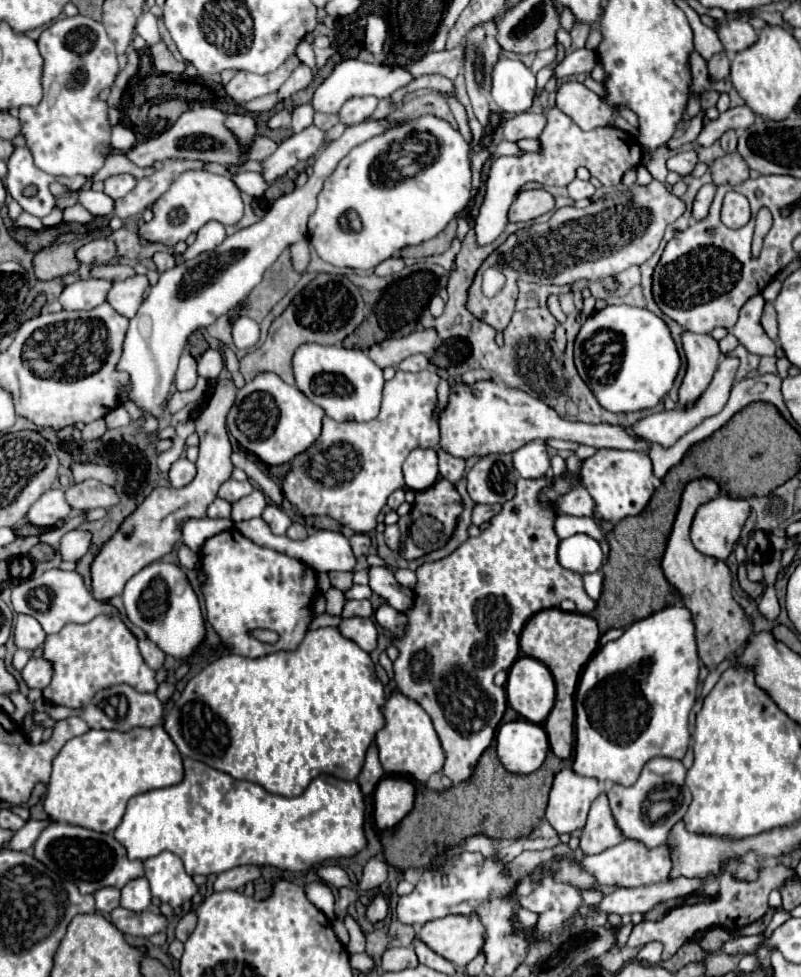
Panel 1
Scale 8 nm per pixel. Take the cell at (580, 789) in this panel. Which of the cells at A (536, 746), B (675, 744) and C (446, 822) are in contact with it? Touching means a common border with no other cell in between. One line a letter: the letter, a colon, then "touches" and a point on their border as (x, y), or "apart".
A: apart
B: touches (587, 775)
C: touches (551, 788)

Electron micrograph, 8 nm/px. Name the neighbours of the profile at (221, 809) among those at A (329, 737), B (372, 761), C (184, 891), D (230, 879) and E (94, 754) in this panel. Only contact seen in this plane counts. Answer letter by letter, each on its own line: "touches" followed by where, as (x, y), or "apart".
A: touches (260, 784)
B: touches (360, 788)
C: touches (172, 853)
D: touches (238, 865)
E: touches (147, 791)

